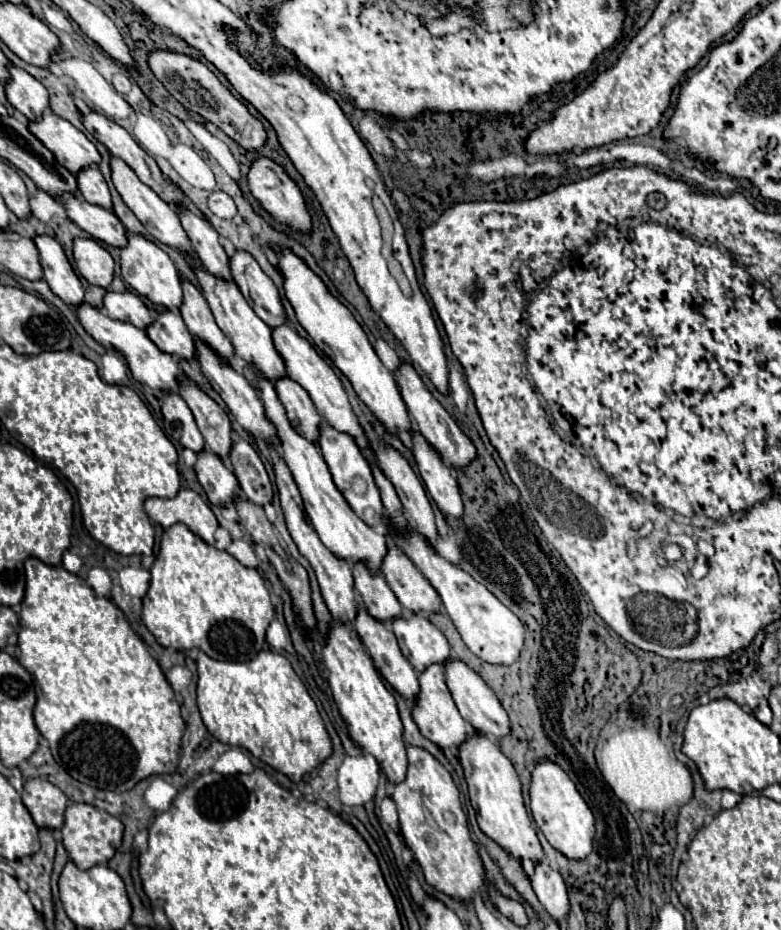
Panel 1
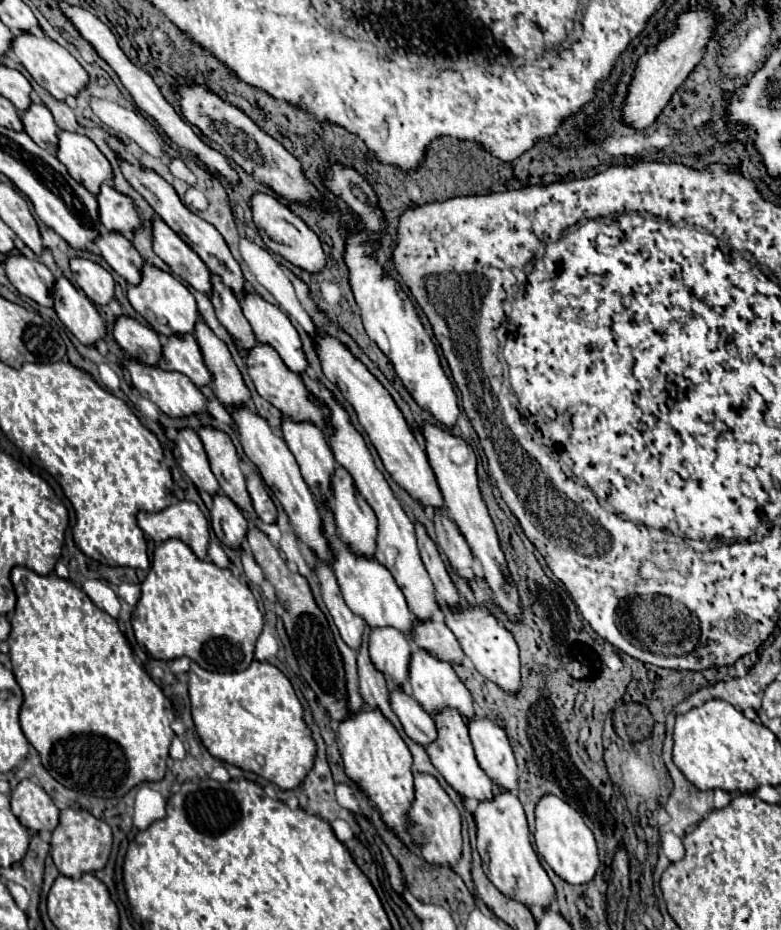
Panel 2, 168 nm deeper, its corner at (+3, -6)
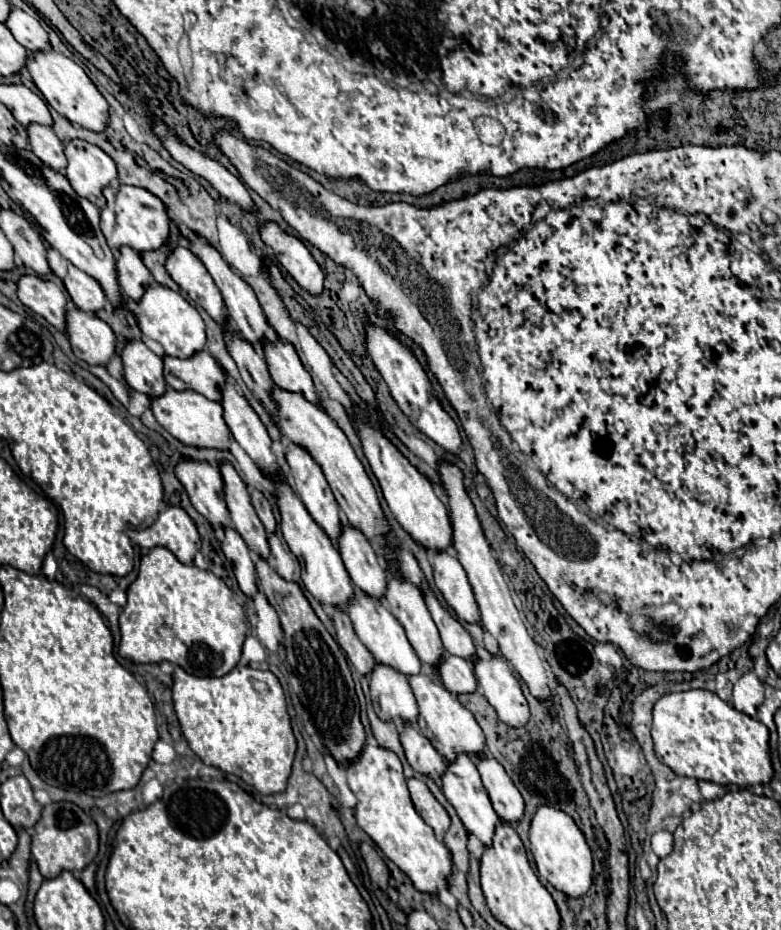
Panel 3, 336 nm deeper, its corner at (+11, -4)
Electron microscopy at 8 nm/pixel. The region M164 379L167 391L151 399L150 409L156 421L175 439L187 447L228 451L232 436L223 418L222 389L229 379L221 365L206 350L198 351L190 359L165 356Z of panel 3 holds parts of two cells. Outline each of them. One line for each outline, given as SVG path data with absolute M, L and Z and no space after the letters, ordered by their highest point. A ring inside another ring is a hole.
M198 351L190 359L165 356L162 360L168 387L195 391L210 401L222 402L222 389L229 378L208 351Z
M168 387L163 395L151 399L150 405L159 425L183 445L197 449L218 449L219 451L230 449L232 434L223 418L223 406L220 402L210 401L195 391L175 391Z

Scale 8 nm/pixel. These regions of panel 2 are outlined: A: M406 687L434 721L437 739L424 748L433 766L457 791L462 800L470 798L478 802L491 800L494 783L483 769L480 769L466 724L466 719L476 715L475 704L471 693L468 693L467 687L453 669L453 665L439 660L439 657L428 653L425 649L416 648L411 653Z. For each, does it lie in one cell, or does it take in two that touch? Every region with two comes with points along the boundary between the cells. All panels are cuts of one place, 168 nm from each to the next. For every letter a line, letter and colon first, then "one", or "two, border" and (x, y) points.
A: two, border (432, 716), (448, 704), (465, 719)

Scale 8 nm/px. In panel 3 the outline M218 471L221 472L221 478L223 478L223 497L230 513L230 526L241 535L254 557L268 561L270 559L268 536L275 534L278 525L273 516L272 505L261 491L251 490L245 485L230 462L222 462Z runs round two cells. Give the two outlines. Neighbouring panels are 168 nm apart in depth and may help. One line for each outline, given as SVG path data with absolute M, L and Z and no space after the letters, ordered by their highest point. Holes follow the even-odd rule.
M230 462L218 467L223 478L223 497L230 513L230 526L241 535L254 557L270 559L268 533L251 502L251 489L245 485Z
M251 490L250 492L251 502L261 523L265 526L268 535L275 534L277 521L273 516L272 505L269 504L268 499L263 496L261 491Z

